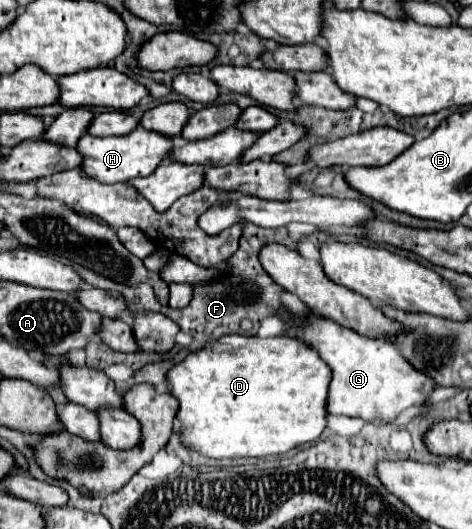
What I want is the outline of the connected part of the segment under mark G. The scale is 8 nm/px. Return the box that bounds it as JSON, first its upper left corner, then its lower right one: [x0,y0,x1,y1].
[277,307,435,423]

